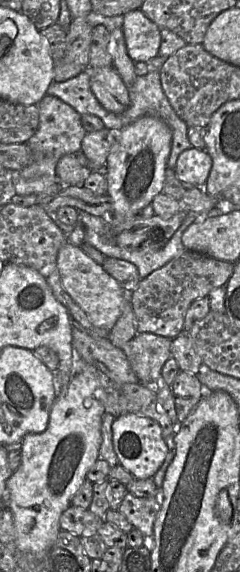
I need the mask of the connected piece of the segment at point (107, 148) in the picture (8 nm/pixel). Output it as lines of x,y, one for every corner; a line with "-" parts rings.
103,128
99,131
86,133
82,140
81,152
88,159
90,169
102,170
115,142
115,133

